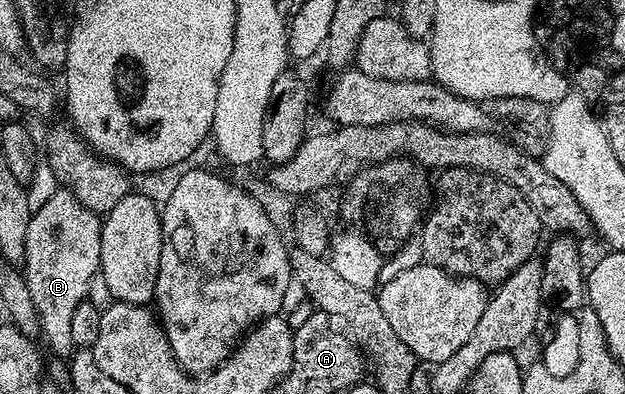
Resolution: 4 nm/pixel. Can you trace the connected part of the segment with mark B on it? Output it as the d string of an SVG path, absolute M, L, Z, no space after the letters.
M60 187L41 208L32 212L29 219L29 231L25 235L25 276L29 295L33 295L33 303L37 307L39 316L43 319L42 336L47 337L49 344L70 350L73 346L73 334L69 326L73 320L73 311L81 302L87 300L89 283L93 275L99 272L101 259L101 231L103 223L100 214L89 211L85 203L81 203L73 194Z

